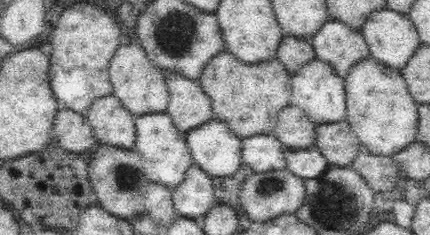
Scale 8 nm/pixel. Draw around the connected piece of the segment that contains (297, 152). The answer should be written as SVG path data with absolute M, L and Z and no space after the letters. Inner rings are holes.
M315 144L300 149L284 148L283 151L287 170L290 170L290 172L303 180L315 178L323 174L326 169L326 164L328 163L326 157L322 155Z

